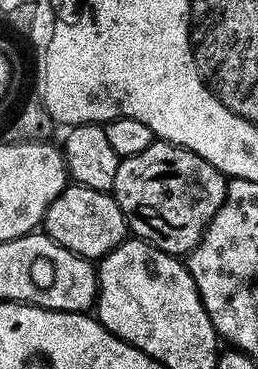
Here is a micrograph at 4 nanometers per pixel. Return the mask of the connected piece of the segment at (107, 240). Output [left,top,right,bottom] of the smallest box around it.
[43,184,127,260]

